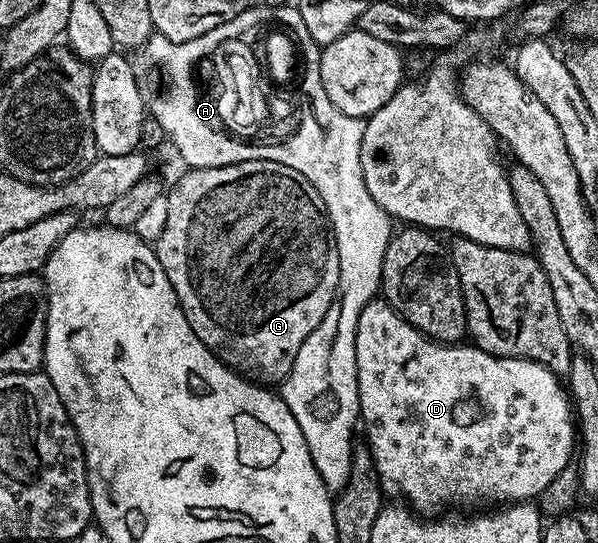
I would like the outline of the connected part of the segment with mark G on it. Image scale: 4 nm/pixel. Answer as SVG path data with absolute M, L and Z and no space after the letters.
M244 161L223 167L210 169L189 169L169 189L167 196L167 224L163 226L163 235L155 243L157 258L183 307L183 315L187 315L187 323L191 323L191 331L203 339L205 346L214 353L224 365L228 365L235 373L240 373L247 381L266 387L280 386L285 376L295 363L295 355L299 355L299 347L323 323L323 315L331 307L337 295L339 283L339 251L333 234L333 224L329 218L327 207L315 191L315 187L299 171L291 171L291 167L283 167L283 163L270 161Z

